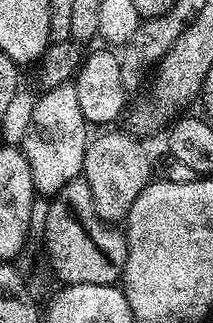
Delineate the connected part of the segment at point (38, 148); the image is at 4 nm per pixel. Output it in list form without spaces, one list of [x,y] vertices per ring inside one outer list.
[[[71,82],[47,88],[32,107],[32,120],[24,135],[22,150],[30,165],[30,177],[41,196],[56,195],[72,179],[81,178],[83,157],[90,140],[90,124],[82,117],[78,93]]]

